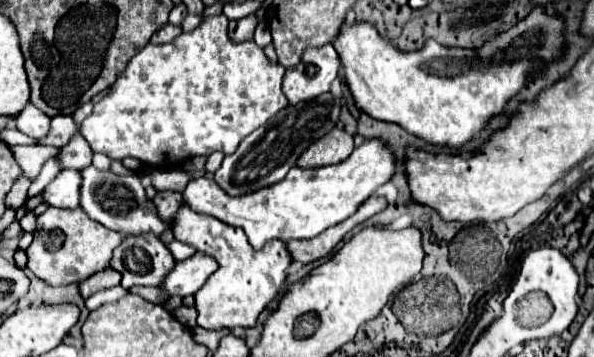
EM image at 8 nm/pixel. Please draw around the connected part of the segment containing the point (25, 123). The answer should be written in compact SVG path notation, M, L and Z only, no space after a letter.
M28 104L24 112L16 118L16 128L30 138L42 138L50 130L50 118L34 104Z

